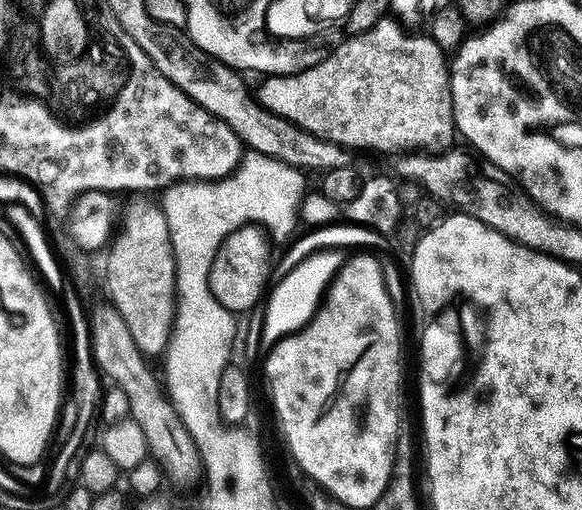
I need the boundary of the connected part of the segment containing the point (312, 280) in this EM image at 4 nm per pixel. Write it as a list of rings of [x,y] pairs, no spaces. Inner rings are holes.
[[[327,248],[316,251],[303,259],[280,283],[272,286],[264,306],[265,309],[267,303],[261,331],[262,350],[271,350],[280,339],[299,331],[308,323],[315,315],[328,284],[339,271],[346,256],[347,253],[344,248]]]

